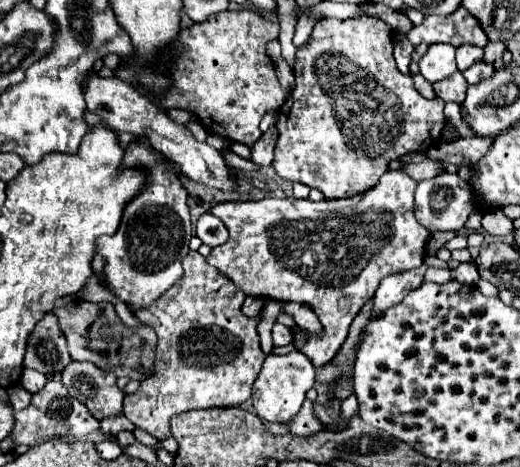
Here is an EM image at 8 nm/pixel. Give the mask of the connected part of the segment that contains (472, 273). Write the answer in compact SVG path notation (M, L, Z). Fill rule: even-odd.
M470 261L470 263L460 263L456 269L452 269L452 279L458 279L460 283L476 285L476 283L480 281L476 263L474 263L474 261Z

